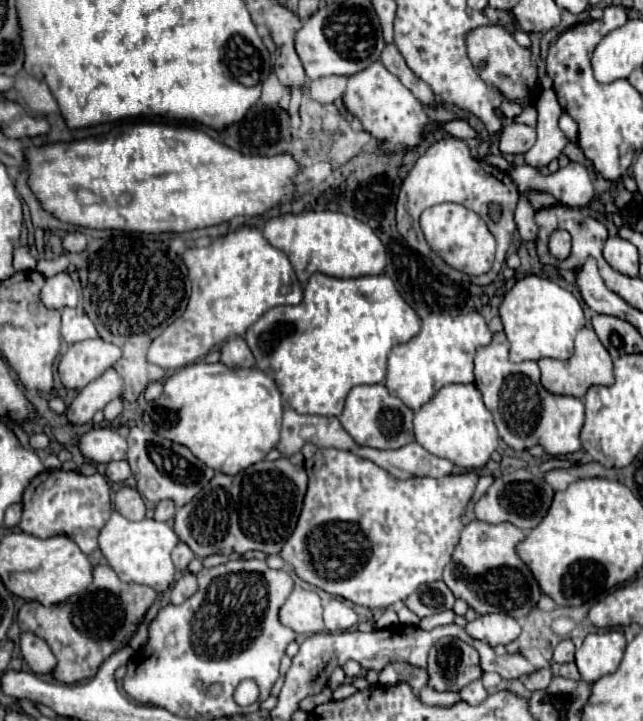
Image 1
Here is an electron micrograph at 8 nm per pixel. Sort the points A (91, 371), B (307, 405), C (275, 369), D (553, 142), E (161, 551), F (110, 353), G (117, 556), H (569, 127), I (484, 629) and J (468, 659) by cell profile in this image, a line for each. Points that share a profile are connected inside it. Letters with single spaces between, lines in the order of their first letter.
A F
B C
D
E G
H
I
J

